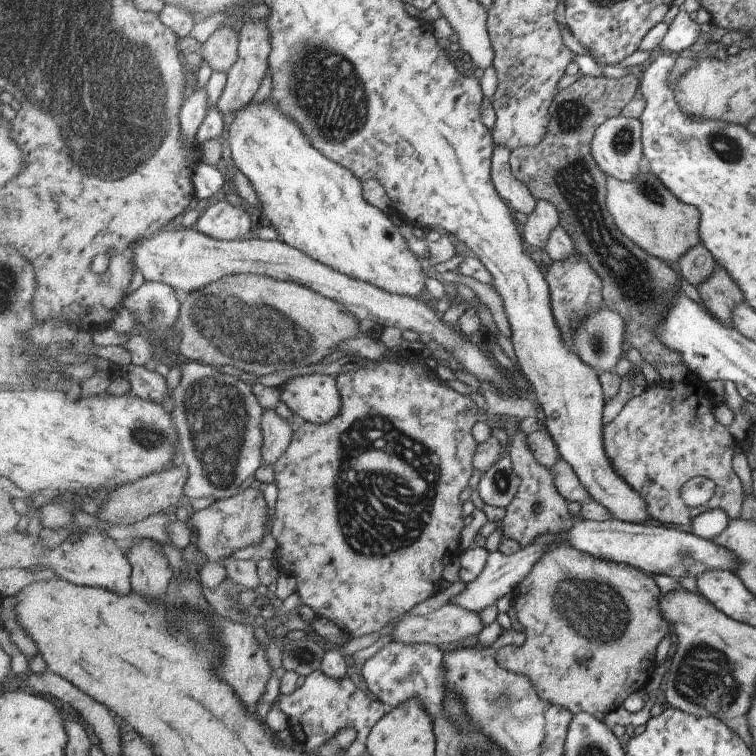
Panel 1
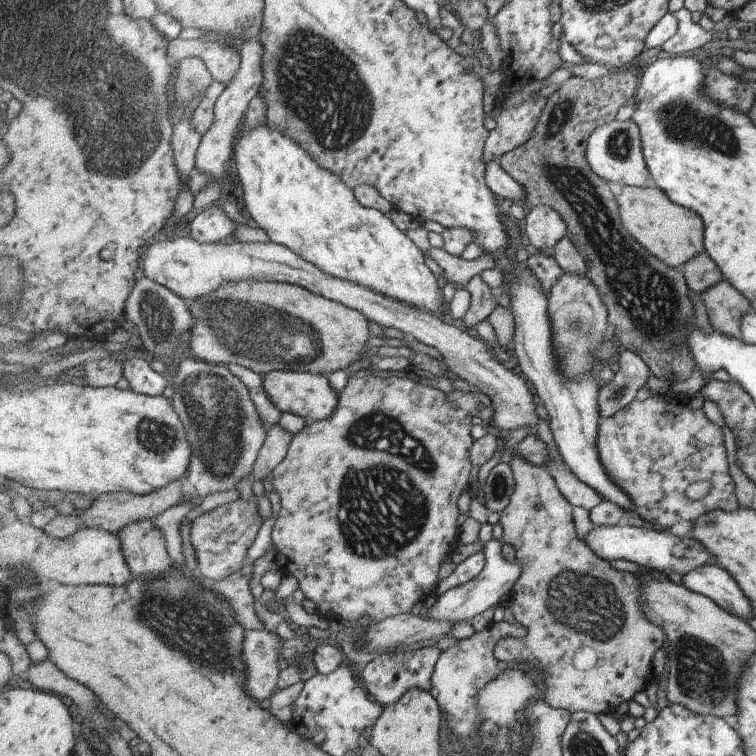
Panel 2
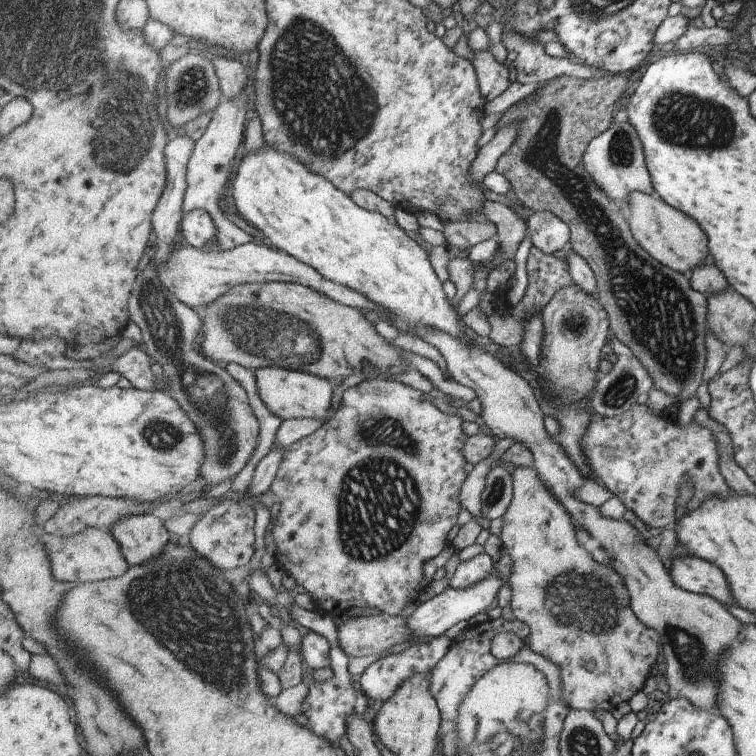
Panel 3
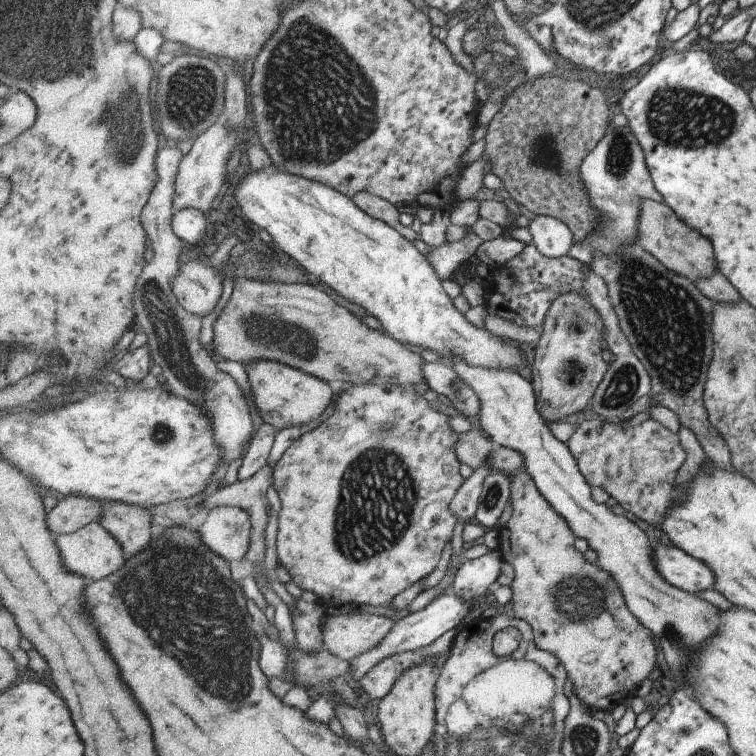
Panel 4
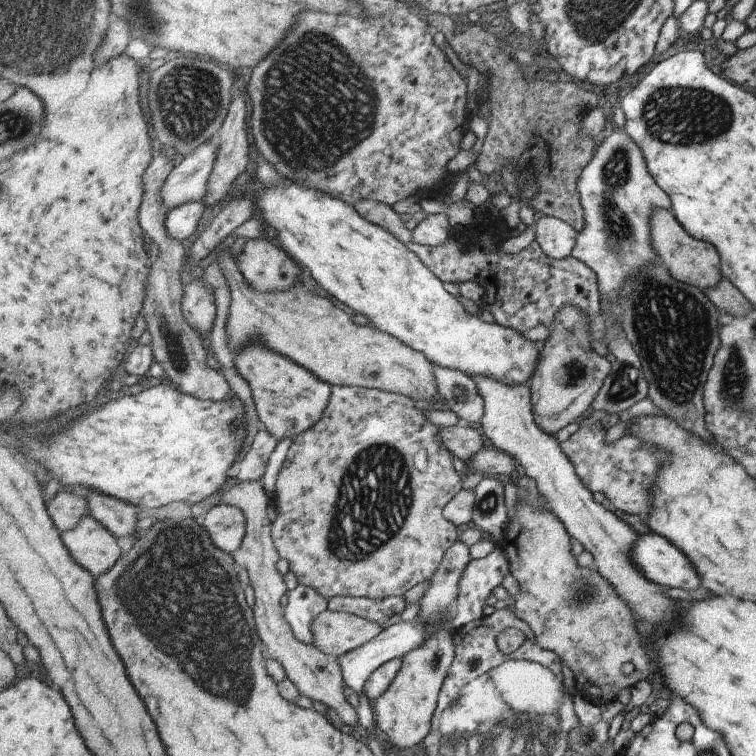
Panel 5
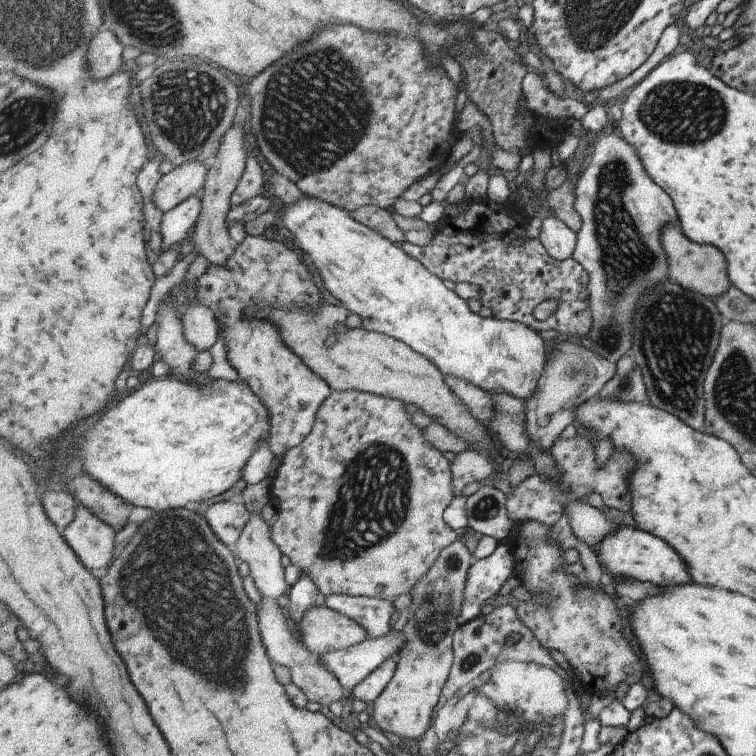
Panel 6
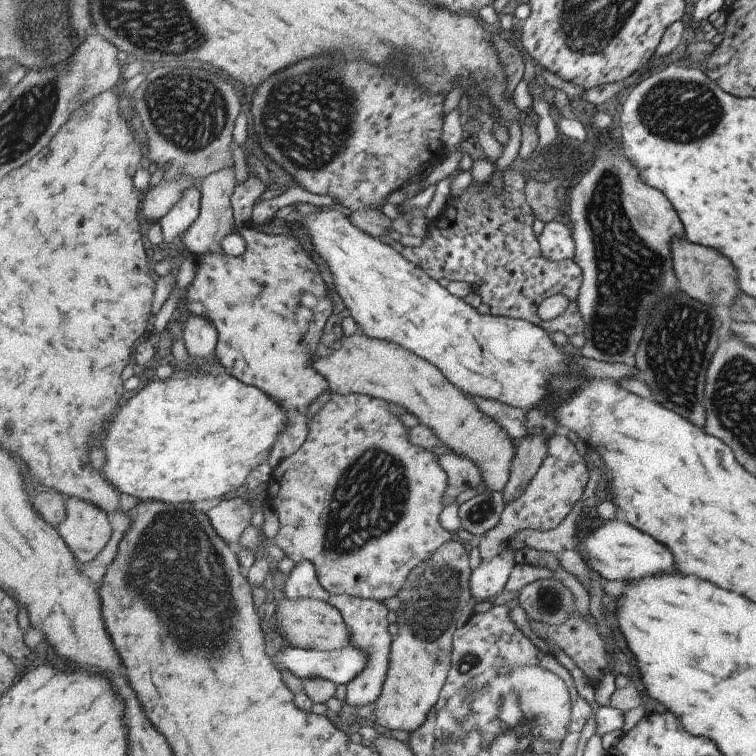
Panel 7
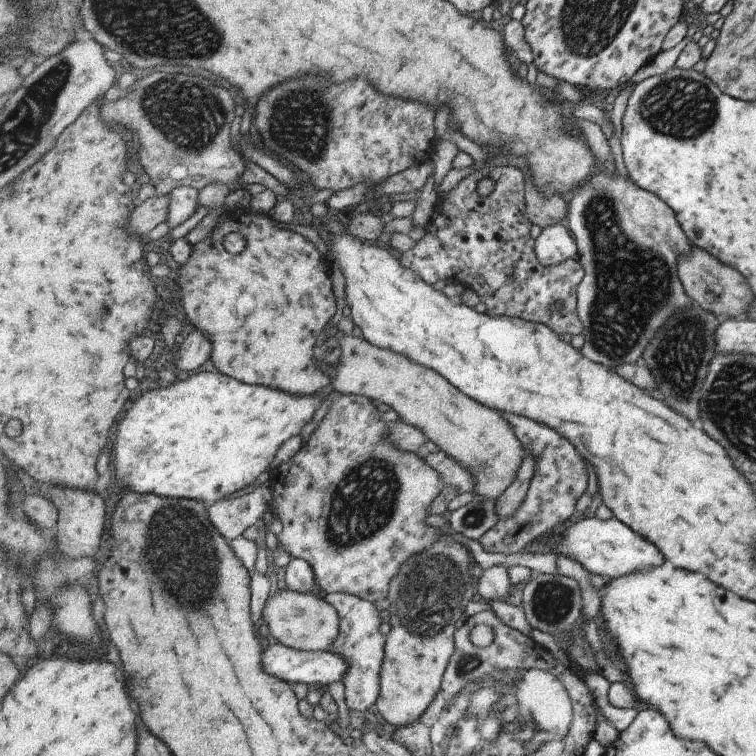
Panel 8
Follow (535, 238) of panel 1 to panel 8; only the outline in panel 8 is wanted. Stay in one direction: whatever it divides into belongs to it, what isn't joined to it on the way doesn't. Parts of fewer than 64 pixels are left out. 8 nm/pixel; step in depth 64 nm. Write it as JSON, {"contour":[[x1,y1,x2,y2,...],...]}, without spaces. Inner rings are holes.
{"contour":[[559,223,541,231,536,238,536,255,546,267,579,258,577,241,566,223]]}

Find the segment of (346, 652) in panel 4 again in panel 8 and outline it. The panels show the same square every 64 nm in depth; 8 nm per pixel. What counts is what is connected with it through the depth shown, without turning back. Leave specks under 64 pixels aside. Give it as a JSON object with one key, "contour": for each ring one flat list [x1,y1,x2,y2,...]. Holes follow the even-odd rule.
{"contour":[[281,589,273,593,263,607,266,628,274,641,300,651,327,651,340,633,340,616,337,609,327,599,291,589]]}

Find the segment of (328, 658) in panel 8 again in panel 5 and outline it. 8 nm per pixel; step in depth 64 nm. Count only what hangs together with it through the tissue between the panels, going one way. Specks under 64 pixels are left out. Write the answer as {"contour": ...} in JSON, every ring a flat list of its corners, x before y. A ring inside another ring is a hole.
{"contour":[[417,615,414,619,409,620,409,622,398,622,385,629,377,638,367,642,367,645,363,648,358,648,355,652,349,652,349,654,343,654,339,656,339,664,343,668,343,682,348,691,353,692,358,696,358,706,355,711,357,712,358,724,361,728,365,728,371,735,378,732,375,722,374,713,371,712,369,705,369,698,364,694,365,684,369,679,369,676,377,669,389,662,389,660,394,660,395,658,405,657,405,654,417,650,419,646,427,640,429,634,435,634,435,626,429,626,427,622,421,620,421,615]]}

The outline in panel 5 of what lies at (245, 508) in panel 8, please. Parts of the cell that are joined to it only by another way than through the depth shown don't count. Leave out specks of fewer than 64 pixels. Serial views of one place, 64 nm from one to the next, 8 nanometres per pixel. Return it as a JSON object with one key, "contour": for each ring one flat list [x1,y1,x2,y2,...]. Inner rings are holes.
{"contour":[[215,504,206,514,202,523,209,532,213,544,225,554,235,556,246,535,247,519,243,509,228,504]]}

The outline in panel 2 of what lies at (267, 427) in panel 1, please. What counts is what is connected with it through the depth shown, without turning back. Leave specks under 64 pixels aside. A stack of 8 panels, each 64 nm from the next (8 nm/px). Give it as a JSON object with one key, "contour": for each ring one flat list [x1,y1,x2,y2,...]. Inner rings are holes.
{"contour":[[278,425,270,431,267,430,265,444,255,461,253,470,254,478,261,480,266,488,272,481,274,470,285,460,292,438,289,432,285,432]]}

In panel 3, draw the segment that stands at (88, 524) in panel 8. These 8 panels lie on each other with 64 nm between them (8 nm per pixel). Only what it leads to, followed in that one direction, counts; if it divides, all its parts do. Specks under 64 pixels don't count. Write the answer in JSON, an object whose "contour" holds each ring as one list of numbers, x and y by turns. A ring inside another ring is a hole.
{"contour":[[91,527,73,536,53,537,46,535,40,541,42,545,46,546,46,551,52,560,54,575,69,583,83,584,118,577,130,566,120,542,112,534,112,531,101,527]]}

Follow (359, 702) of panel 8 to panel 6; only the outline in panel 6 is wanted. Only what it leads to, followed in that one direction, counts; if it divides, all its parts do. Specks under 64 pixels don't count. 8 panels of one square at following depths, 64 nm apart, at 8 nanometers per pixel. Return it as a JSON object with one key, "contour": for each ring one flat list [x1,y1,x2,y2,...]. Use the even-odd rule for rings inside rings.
{"contour":[[329,595,325,604,347,615,351,620,360,624,367,632,369,638,387,637,391,633,391,616,396,609,393,600,379,597,356,597,353,595],[387,657,367,678,364,678,353,691,348,693,348,700,355,698,366,702,375,702,392,681,396,673,397,660]]}

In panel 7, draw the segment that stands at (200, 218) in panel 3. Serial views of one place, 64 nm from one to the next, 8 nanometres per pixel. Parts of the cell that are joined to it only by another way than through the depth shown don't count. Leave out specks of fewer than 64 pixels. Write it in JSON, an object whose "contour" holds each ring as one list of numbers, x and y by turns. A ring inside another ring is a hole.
{"contour":[[199,186,189,187,171,212,160,220,165,241,171,242,181,236,191,226,201,212,201,192]]}

